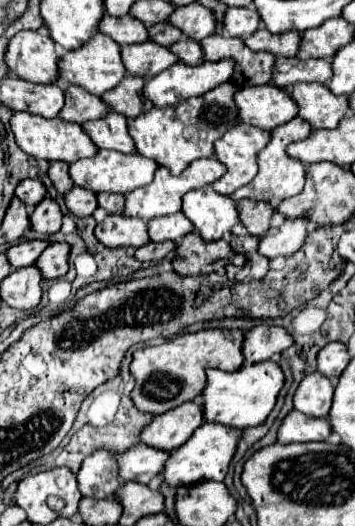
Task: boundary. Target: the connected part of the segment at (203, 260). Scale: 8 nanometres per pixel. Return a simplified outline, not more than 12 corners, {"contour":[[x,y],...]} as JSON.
{"contour":[[188,233],[176,249],[172,267],[200,275],[200,265],[230,259],[224,239],[202,241]]}

